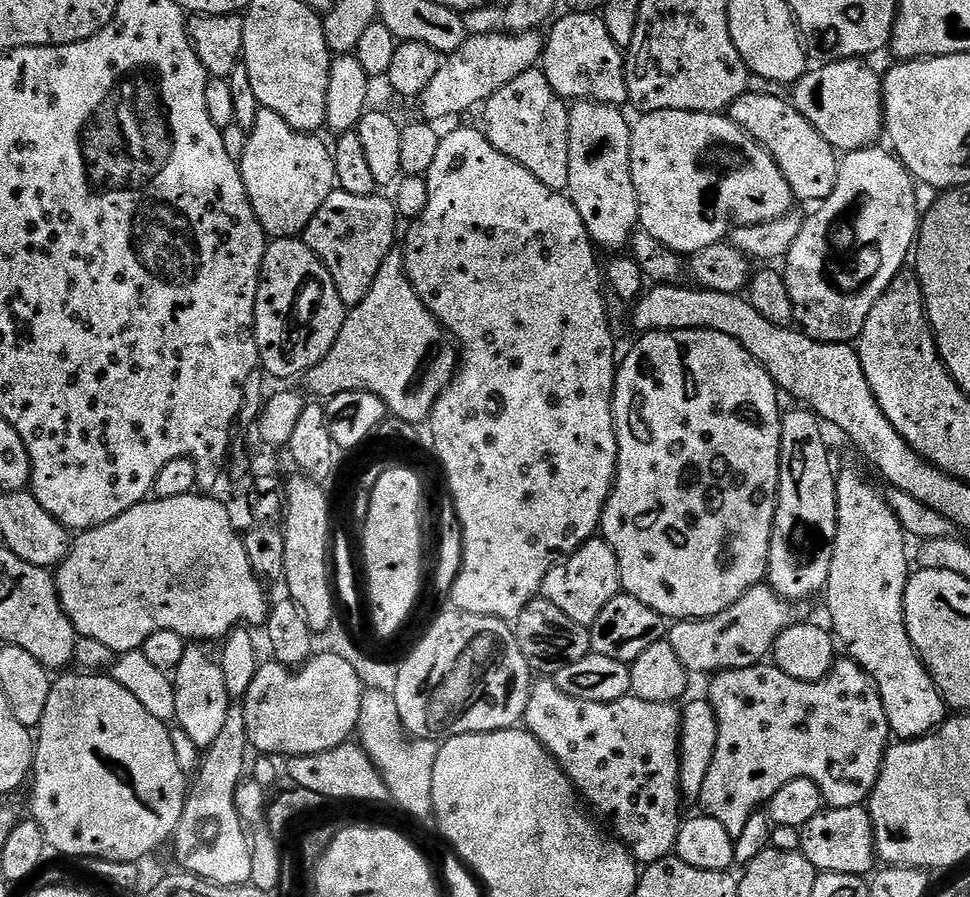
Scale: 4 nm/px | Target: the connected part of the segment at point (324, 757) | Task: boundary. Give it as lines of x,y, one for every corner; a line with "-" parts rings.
349,742
334,746
330,750
322,750
318,754
293,756
287,764
288,776
292,779
293,785
304,790
312,790
324,796
325,801
369,800
370,803
376,804
379,800
389,799
382,774
359,743

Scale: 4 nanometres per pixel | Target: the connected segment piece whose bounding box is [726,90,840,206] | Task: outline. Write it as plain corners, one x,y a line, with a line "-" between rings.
749,90
733,102
726,115
774,158
793,197
797,201
805,200
811,206
816,206
828,197
830,190
834,190
834,182
840,169
838,152
830,142
826,142
826,138
822,138
822,134
818,134
816,127
798,111
795,104
785,97
784,100
780,96
771,96
768,92

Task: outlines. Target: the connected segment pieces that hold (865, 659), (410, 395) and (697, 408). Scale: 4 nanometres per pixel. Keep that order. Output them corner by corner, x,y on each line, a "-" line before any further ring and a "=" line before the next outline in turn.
840,468
836,477
836,537
834,538
834,546
832,547
832,561
830,562
830,574
828,575
828,587
826,589
826,597
828,596
828,616
832,619
830,623
831,631
834,633
835,639
838,641
839,647
846,651
847,659
852,660
864,672
871,676
877,688
880,689
880,697
882,698
882,706
886,710
886,722
888,723
889,733
897,741
917,740
923,736
929,735
936,731
950,715
950,709
941,694
936,688
935,682
932,681
932,675
928,672
928,667
920,661
920,655
916,653
914,642
910,642
910,634
906,630
906,622
904,621
904,591
908,585
908,577
910,575
910,567
908,568
908,548
904,545
906,541
906,533
904,527
898,522
898,518
894,514
894,510
888,505
888,497
883,491
879,492
862,473
856,468
=
393,250
382,258
382,266
378,266
378,274
374,278
374,286
345,315
344,325
334,342
330,346
330,354
305,372
302,383
313,392
316,398
331,398
338,394
347,392
369,392
378,398
382,398
385,409
395,415
397,421
408,419
419,419
424,417
432,397
436,395
441,386
447,388
456,375
458,367
458,348
450,339
447,332
441,328
440,323
430,314
430,310
418,298
410,278
406,274
404,265
404,253
=
682,330
681,332
650,332
641,335
639,339
640,341
629,350
628,357
625,360
623,357
619,361
616,370
616,388
612,391
612,419
616,421
618,462
616,463
614,487
612,493
608,496
604,513
600,519
599,535
611,546
618,558
620,587
627,595
638,598
638,602
646,602
646,606
650,606
650,610
658,610
658,614
662,614
672,622
678,620
705,620
714,614
722,614
722,610
734,606
734,602
738,602
738,598
742,598
742,594
746,594
746,590
750,590
755,584
761,583
768,575
770,538
772,537
772,527
774,526
776,499
778,498
778,490
780,489
780,417
782,415
782,407
780,408
779,398
781,399
781,397
778,395
776,383
772,381
770,374
766,374
763,366
742,345
734,342
734,338
730,338
726,334
718,334
710,330

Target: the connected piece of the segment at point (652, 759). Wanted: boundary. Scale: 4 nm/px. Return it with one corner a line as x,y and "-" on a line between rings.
540,678
533,683
522,724
547,752
555,756
556,763
568,775
577,793
612,823
611,831
627,846
637,865
647,866
673,855
680,833
681,715
676,704
646,702
631,694
614,702
582,702
582,698
562,694
555,679

